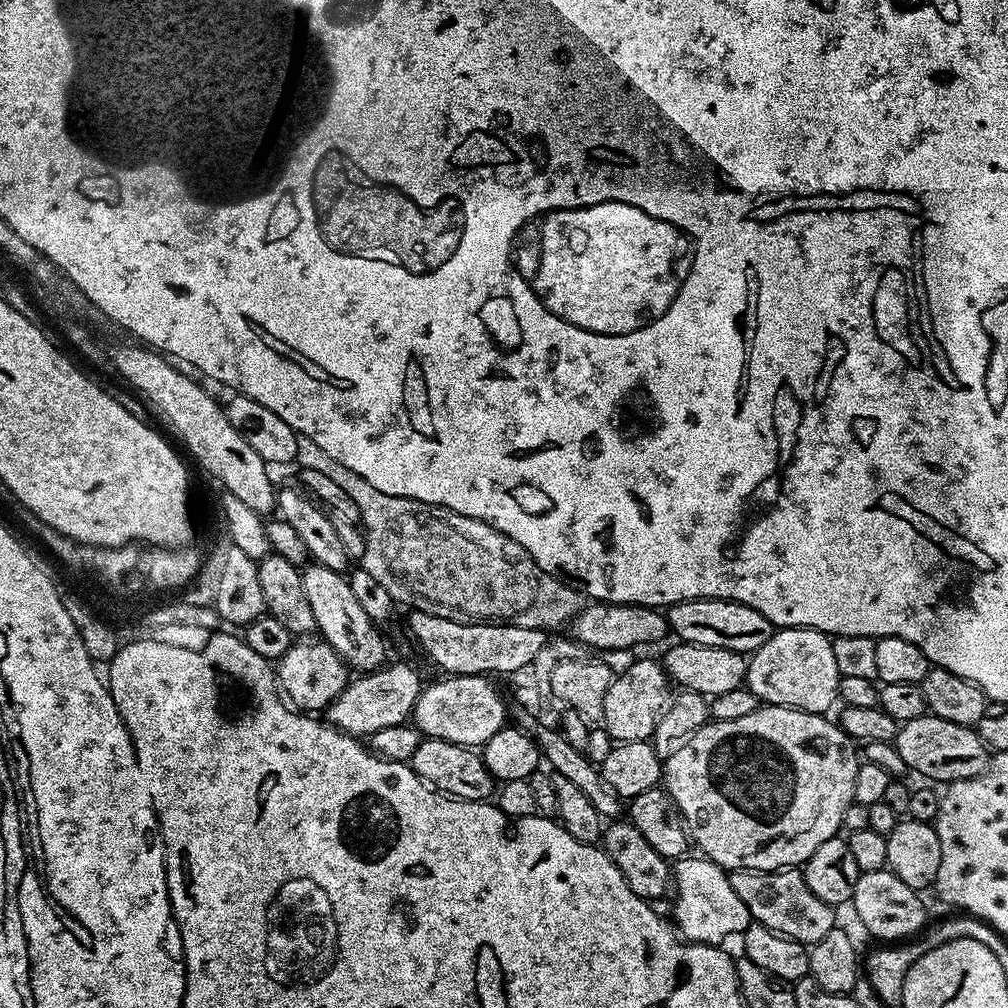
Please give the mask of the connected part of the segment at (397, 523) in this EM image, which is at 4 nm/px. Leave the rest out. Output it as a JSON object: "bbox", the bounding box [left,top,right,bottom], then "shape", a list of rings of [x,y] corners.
{"bbox":[295,435,582,630],"shape":[[[298,435],[295,463],[300,468],[318,470],[328,475],[337,486],[346,490],[346,494],[350,494],[354,506],[358,506],[364,534],[362,567],[386,588],[397,605],[405,604],[405,609],[434,614],[438,618],[450,618],[454,622],[509,624],[545,630],[562,627],[580,611],[582,596],[571,583],[542,570],[542,566],[530,558],[525,548],[494,530],[492,525],[437,504],[423,504],[394,494],[382,494],[382,490],[374,490],[366,478],[358,478],[358,474],[354,474],[354,470],[346,470],[342,462],[334,462],[326,450],[305,436]]]}

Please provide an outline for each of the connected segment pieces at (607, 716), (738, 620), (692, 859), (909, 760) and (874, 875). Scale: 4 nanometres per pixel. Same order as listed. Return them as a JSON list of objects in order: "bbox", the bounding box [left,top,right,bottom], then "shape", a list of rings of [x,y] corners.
[{"bbox":[602,659,670,742],"shape":[[[633,659],[628,668],[613,679],[610,690],[606,690],[602,727],[616,742],[651,741],[652,732],[660,720],[660,713],[668,707],[670,699],[668,688],[670,689],[668,673],[664,671],[664,665],[659,659]]]},{"bbox":[667,600,773,654],"shape":[[[683,600],[667,609],[668,627],[677,641],[702,646],[722,646],[722,650],[734,650],[751,654],[770,642],[773,624],[750,606],[736,600]]]},{"bbox":[670,854,753,946],"shape":[[[685,854],[674,864],[674,896],[676,905],[670,913],[679,935],[695,944],[720,946],[727,936],[739,937],[753,923],[752,915],[746,910],[746,902],[734,894],[730,878],[725,869],[703,855]]]},{"bbox":[894,714,990,782],"shape":[[[931,714],[903,721],[899,725],[894,743],[905,769],[912,771],[913,768],[918,775],[925,776],[928,779],[925,781],[928,782],[974,778],[982,774],[990,755],[990,749],[984,745],[975,727],[958,726],[958,722],[946,722]]]},{"bbox":[850,870,925,942],"shape":[[[890,870],[883,872],[861,872],[854,886],[850,908],[856,911],[860,924],[880,942],[903,942],[915,937],[925,927],[924,904],[920,901],[921,893],[906,886]]]}]

